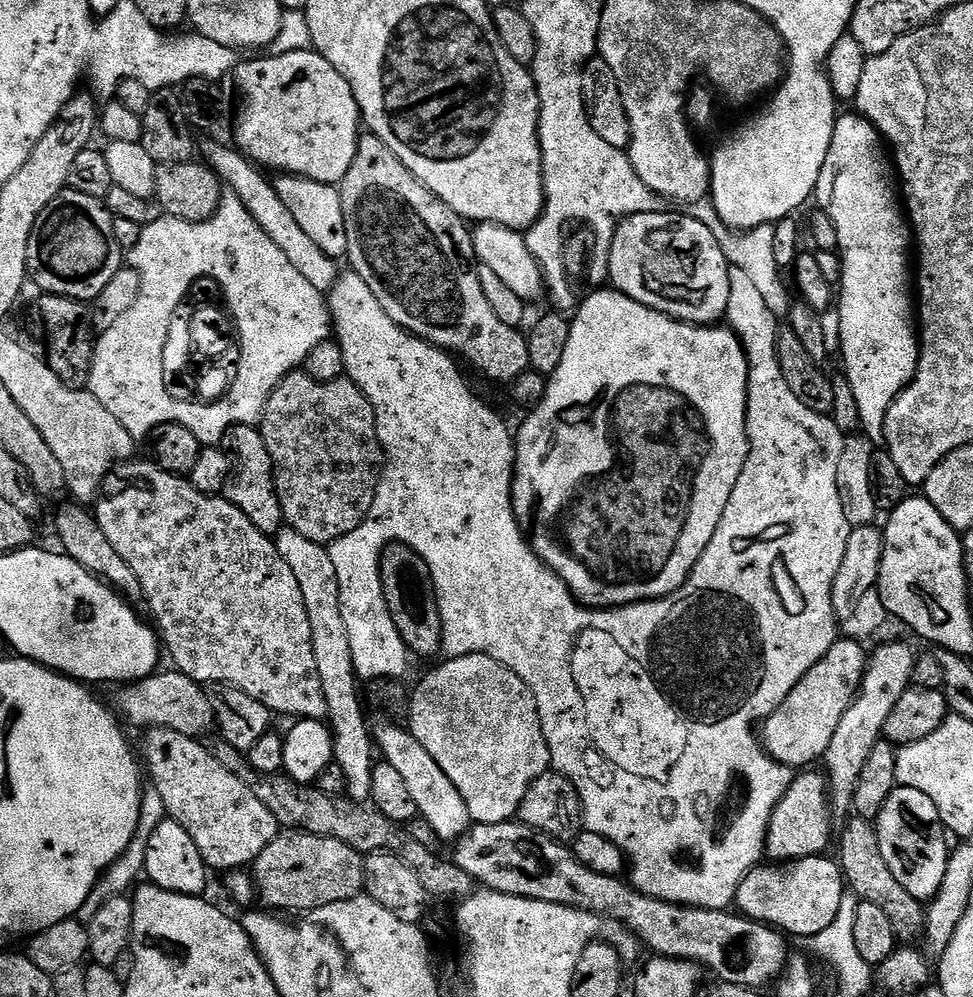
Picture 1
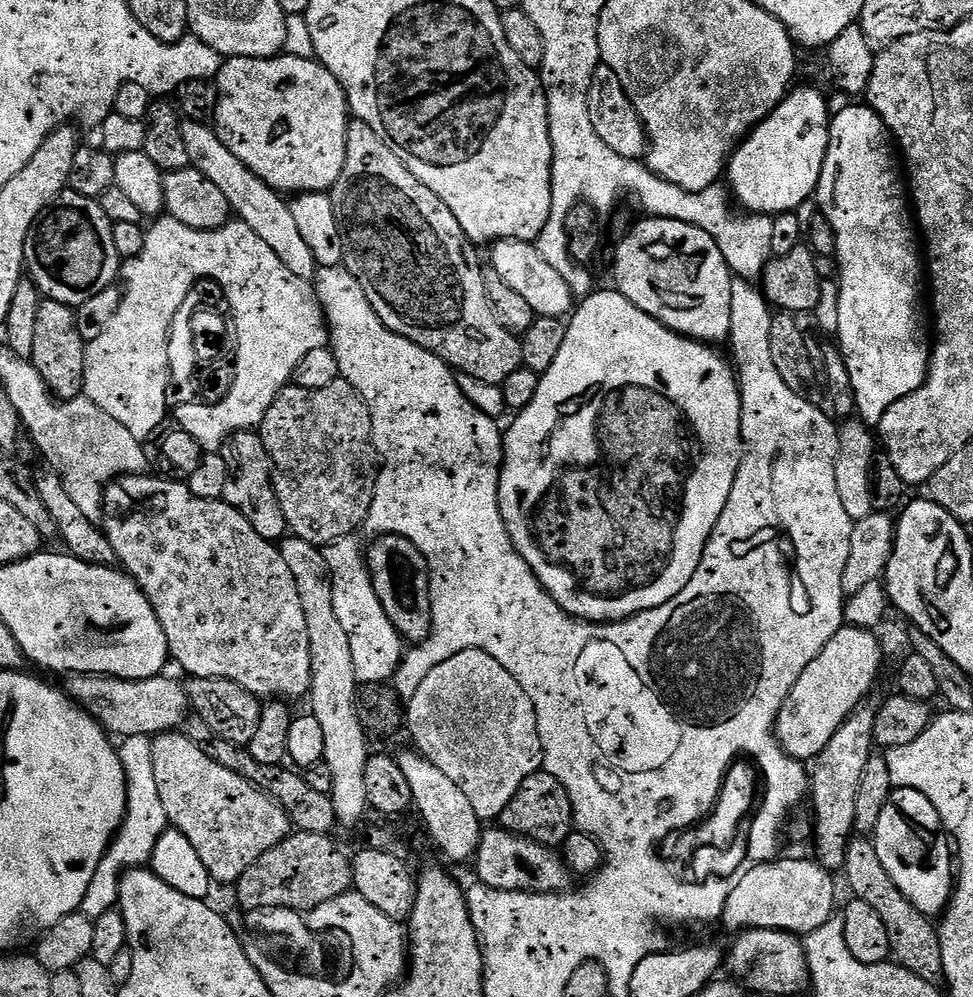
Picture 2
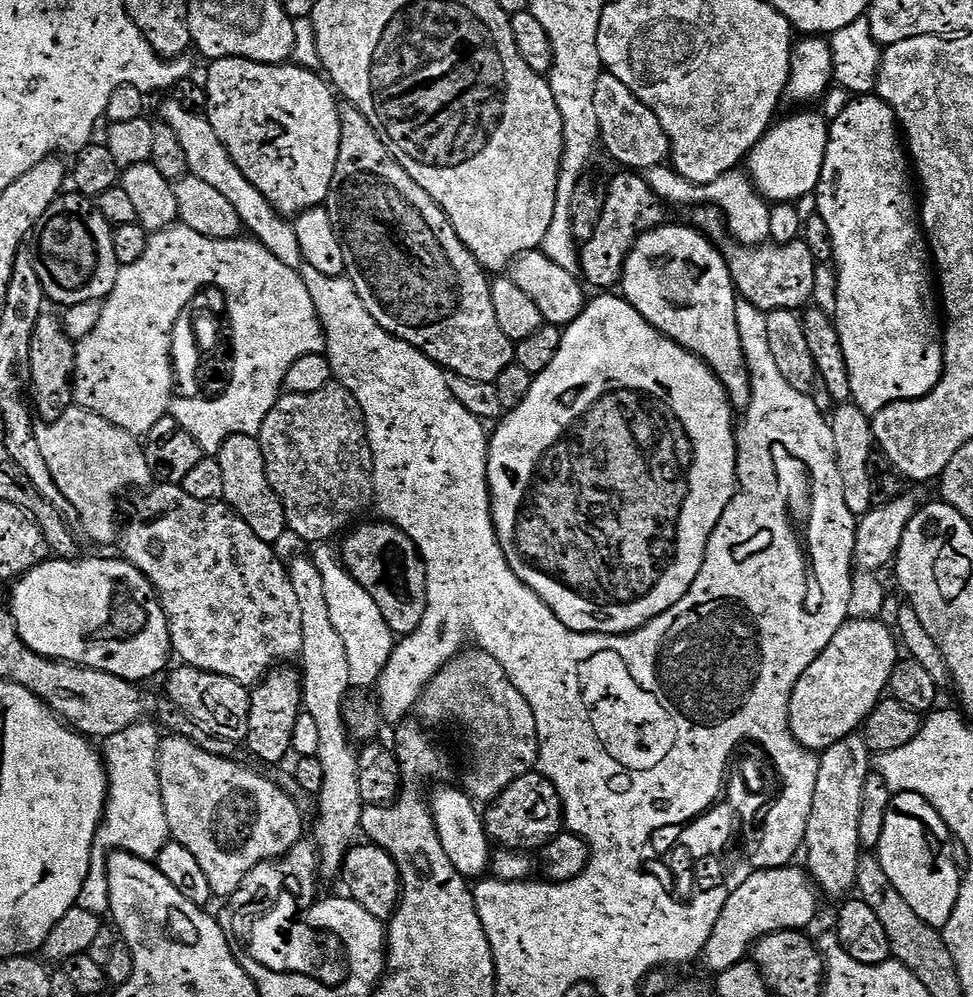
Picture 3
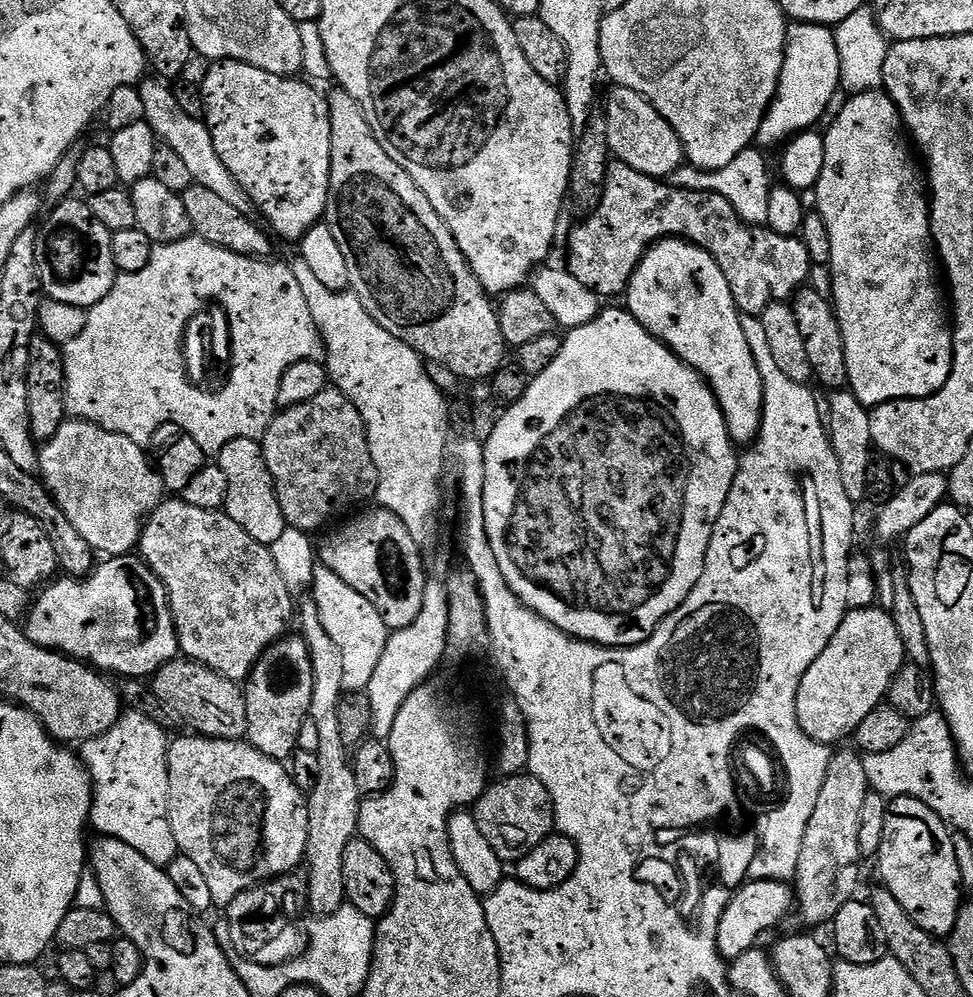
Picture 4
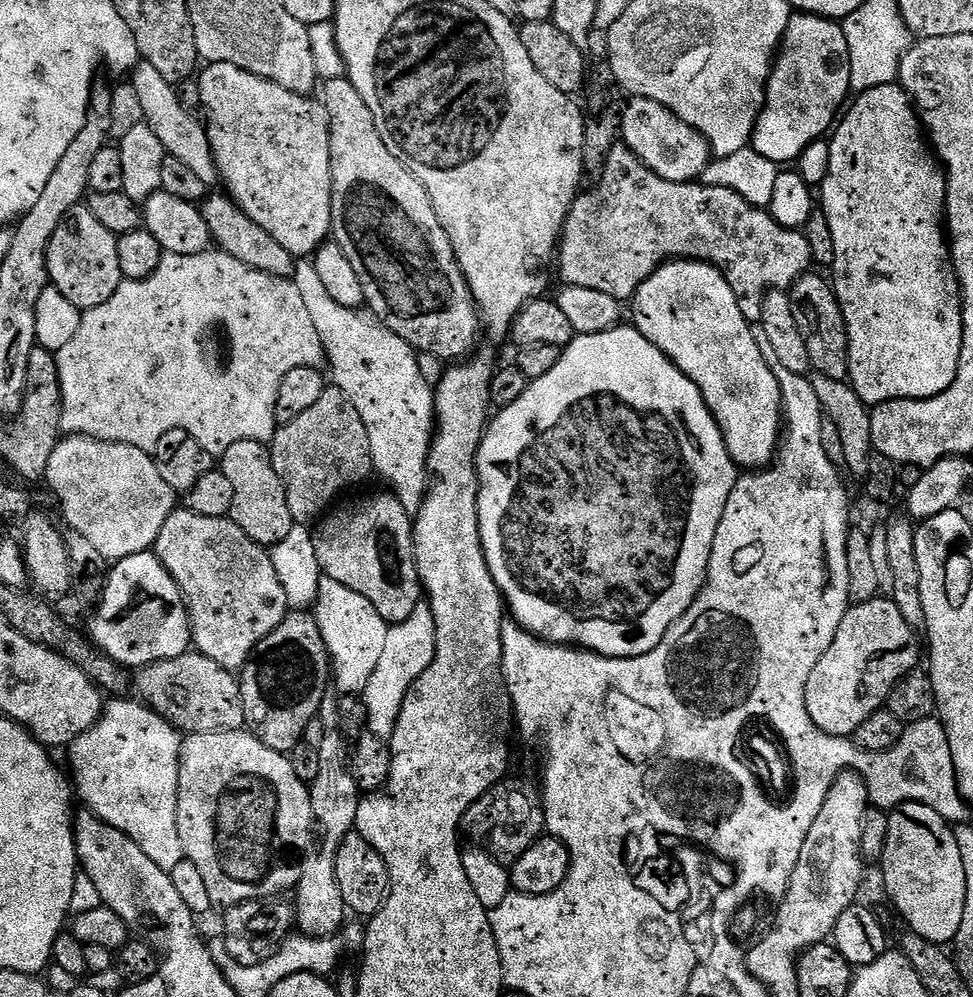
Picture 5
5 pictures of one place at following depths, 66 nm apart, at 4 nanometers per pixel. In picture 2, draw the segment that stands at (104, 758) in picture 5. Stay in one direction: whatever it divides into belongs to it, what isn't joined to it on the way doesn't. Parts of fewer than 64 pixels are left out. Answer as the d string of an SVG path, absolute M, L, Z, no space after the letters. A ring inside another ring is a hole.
M146 736L123 737L118 751L120 761L128 783L128 813L120 823L116 836L108 853L102 858L94 878L90 882L90 890L86 890L86 898L82 898L80 912L93 922L104 912L113 911L120 898L120 877L131 868L147 865L154 854L154 846L158 846L158 838L168 831L168 815L162 806L162 798L158 798L158 781L154 778L154 754L152 740Z

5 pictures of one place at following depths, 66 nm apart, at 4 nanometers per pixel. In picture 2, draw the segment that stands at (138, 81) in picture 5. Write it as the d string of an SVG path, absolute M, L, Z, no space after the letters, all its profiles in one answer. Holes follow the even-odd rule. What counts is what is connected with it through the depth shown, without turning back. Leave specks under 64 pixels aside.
M185 119L182 123L182 138L186 138L186 151L190 153L192 167L206 174L206 178L210 178L210 182L214 182L214 186L226 194L226 202L230 202L233 213L240 221L250 226L250 230L254 230L254 234L258 234L258 238L262 238L262 242L266 242L266 246L278 254L279 260L293 274L309 282L315 281L318 265L294 222L291 203L281 193L266 186L266 182L262 182L254 170L242 166L241 160L230 154L215 127Z

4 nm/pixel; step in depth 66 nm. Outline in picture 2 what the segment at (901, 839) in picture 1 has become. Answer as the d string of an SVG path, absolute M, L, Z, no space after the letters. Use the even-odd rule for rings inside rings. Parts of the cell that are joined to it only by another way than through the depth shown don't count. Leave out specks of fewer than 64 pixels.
M893 788L878 818L874 843L882 866L894 878L894 886L910 898L910 906L929 918L939 917L953 896L954 848L938 810L930 806L930 798L913 788Z

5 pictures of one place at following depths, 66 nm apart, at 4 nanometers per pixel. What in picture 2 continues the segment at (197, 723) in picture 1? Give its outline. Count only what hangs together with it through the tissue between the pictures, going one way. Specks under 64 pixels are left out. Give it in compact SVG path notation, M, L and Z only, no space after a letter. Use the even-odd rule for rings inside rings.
M76 674L66 685L68 697L84 708L104 731L116 738L146 736L155 738L162 732L171 732L183 725L190 712L188 695L181 681L161 674L145 680L119 680L113 676Z

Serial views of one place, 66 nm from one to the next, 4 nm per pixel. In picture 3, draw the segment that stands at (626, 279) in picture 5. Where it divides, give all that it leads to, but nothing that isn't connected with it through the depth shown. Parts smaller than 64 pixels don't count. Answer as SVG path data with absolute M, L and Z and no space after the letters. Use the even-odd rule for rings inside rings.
M632 170L621 171L621 176L613 178L606 184L604 209L602 218L598 218L598 230L590 234L588 240L583 241L580 252L580 268L584 271L583 279L589 285L600 288L596 290L612 290L621 283L624 274L624 263L630 250L636 245L638 234L649 232L652 228L659 228L665 223L666 205L654 194L643 175ZM701 204L693 207L690 214L693 220L691 223L699 231L713 244L722 245L724 260L728 264L739 299L750 302L750 306L758 306L758 310L767 313L774 310L800 310L811 301L817 263L814 254L810 254L810 246L806 246L803 238L796 239L788 245L767 242L756 247L748 247L729 238L725 216L716 206ZM726 238L728 241L723 244Z

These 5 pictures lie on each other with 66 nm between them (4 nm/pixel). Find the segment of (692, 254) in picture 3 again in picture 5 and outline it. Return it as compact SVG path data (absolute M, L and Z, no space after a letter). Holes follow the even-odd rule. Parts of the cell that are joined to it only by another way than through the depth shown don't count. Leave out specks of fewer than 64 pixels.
M673 258L660 265L656 272L642 282L631 301L631 323L662 354L666 354L682 370L690 382L698 388L710 414L720 427L722 438L728 447L730 458L744 470L759 470L775 457L782 439L782 405L780 387L773 365L762 358L758 350L753 325L738 310L738 298L730 290L730 282L714 265L703 260L682 260Z

